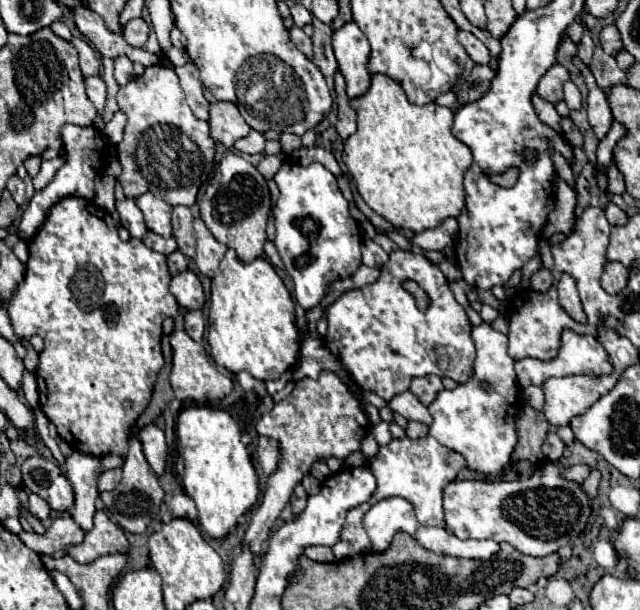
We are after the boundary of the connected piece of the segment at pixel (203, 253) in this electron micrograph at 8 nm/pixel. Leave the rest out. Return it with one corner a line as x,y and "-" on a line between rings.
201,218
195,220
195,236
197,236
197,256
195,264
201,274
213,278
219,270
219,262
227,252
227,246
217,242
211,234
211,230
205,226

